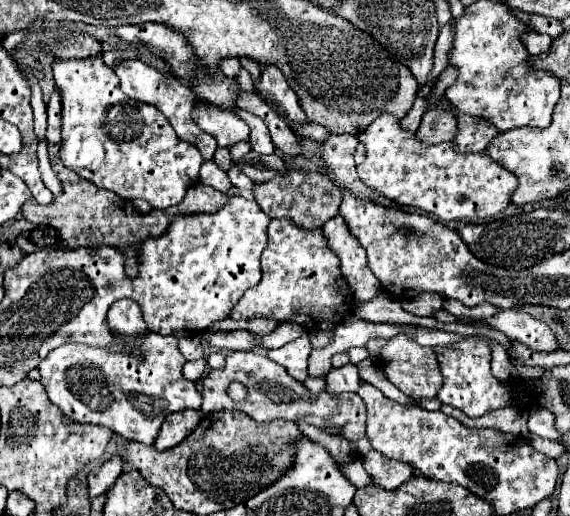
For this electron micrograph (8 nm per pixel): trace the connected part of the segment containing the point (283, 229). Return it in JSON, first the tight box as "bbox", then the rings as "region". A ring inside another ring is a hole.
{"bbox":[229,218,355,332],"region":[[[275,218],[269,222],[269,242],[267,248],[261,254],[261,270],[263,278],[257,286],[249,288],[237,306],[229,312],[229,318],[233,320],[253,320],[253,318],[273,318],[277,322],[293,322],[303,326],[307,332],[333,332],[341,318],[349,318],[355,308],[353,292],[349,290],[349,284],[345,282],[341,274],[341,262],[333,250],[329,250],[329,244],[321,236],[321,228],[305,230],[297,226],[291,218]]]}

